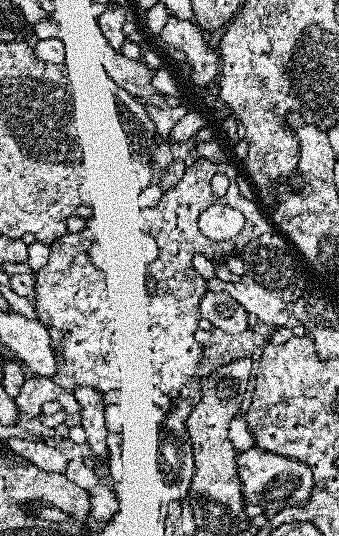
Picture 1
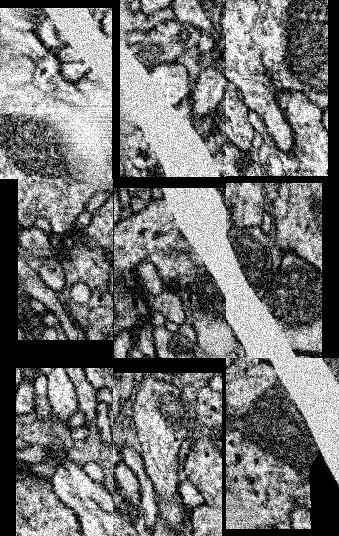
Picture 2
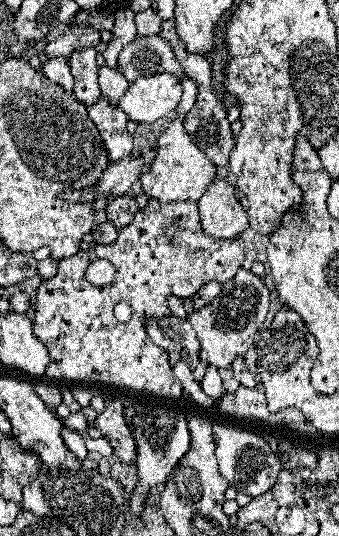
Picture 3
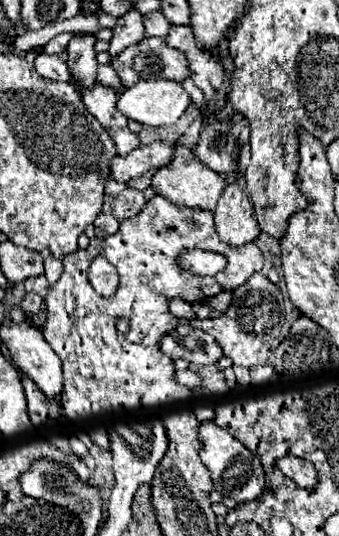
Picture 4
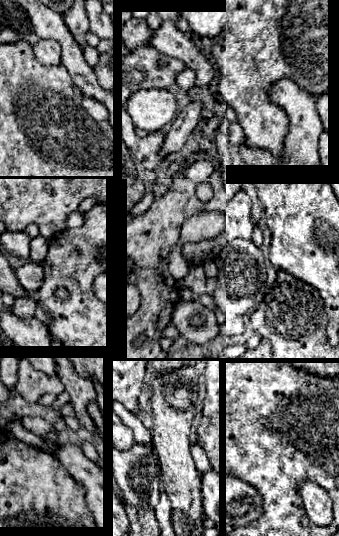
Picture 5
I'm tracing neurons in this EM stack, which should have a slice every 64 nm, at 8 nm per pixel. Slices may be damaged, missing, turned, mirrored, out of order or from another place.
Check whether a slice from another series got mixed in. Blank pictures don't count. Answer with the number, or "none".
none

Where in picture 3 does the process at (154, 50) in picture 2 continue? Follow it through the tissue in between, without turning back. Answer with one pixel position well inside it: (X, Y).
(147, 56)

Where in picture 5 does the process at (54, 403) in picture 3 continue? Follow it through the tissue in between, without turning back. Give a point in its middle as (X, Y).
(33, 382)

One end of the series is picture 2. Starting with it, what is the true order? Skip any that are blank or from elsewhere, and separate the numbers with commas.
2, 5, 1, 4, 3

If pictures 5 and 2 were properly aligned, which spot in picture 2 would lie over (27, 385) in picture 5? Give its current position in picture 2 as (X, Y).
(40, 413)

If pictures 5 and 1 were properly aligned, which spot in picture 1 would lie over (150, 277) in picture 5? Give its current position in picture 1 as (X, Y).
(171, 265)

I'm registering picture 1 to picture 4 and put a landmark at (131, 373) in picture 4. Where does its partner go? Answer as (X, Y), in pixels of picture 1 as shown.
(160, 331)

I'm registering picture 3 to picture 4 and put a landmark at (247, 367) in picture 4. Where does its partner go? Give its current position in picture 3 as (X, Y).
(227, 363)

